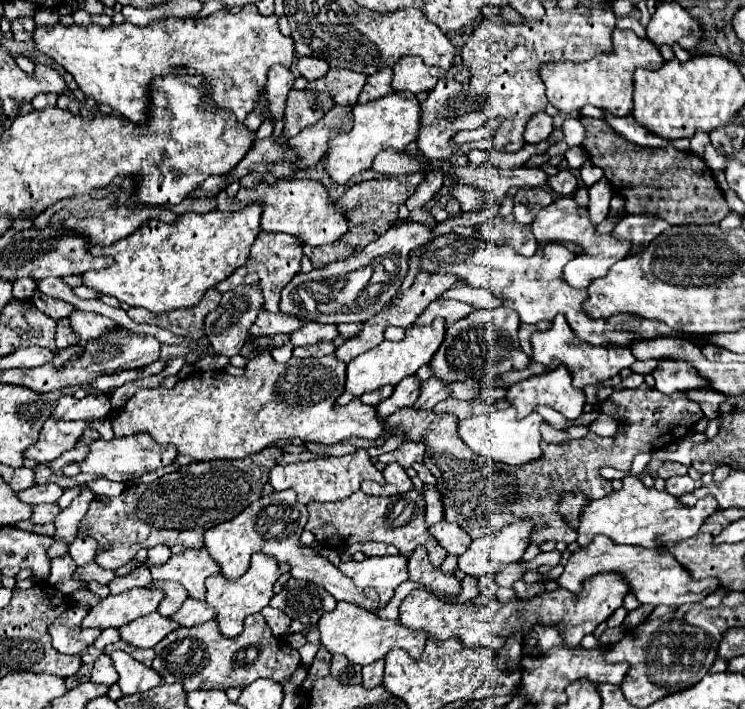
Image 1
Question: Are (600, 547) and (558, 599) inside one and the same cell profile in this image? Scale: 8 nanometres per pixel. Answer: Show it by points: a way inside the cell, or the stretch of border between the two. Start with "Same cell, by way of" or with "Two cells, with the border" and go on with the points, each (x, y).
Two cells, with the border (559, 587), (579, 593), (587, 578), (601, 572), (620, 572), (623, 576), (627, 577), (631, 585), (630, 592)

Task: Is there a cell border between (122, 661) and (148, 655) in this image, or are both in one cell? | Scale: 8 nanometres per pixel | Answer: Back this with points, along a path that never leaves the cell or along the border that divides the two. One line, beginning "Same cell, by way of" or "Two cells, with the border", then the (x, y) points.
Two cells, with the border (110, 655), (115, 650), (122, 650), (130, 654), (135, 660), (145, 664), (145, 666), (152, 667)

